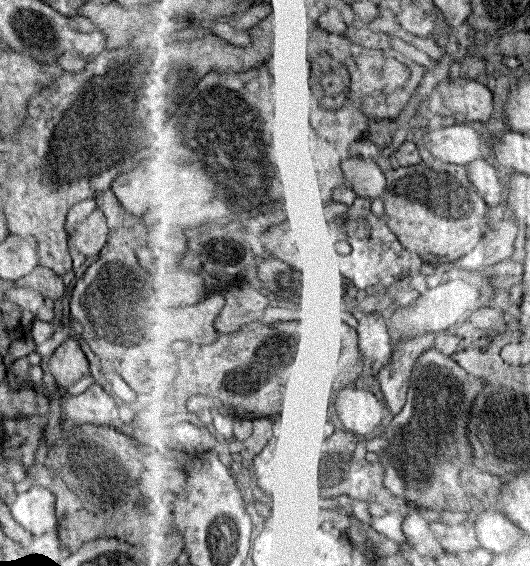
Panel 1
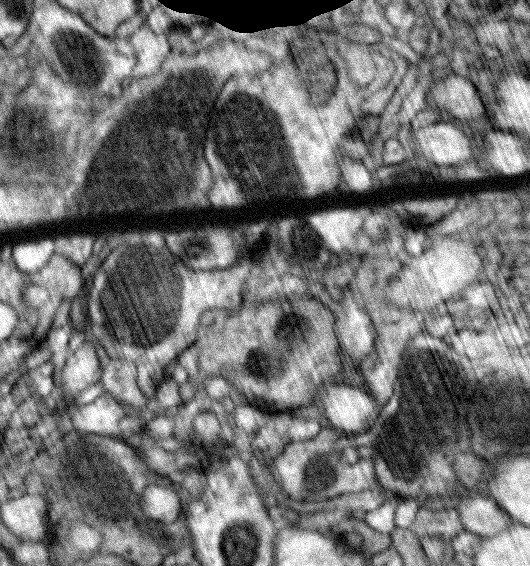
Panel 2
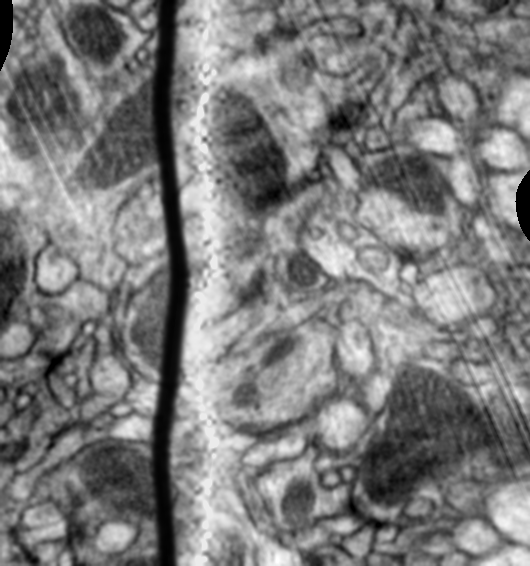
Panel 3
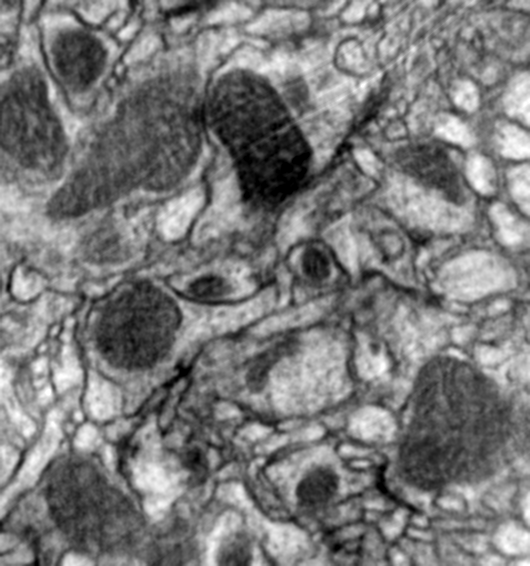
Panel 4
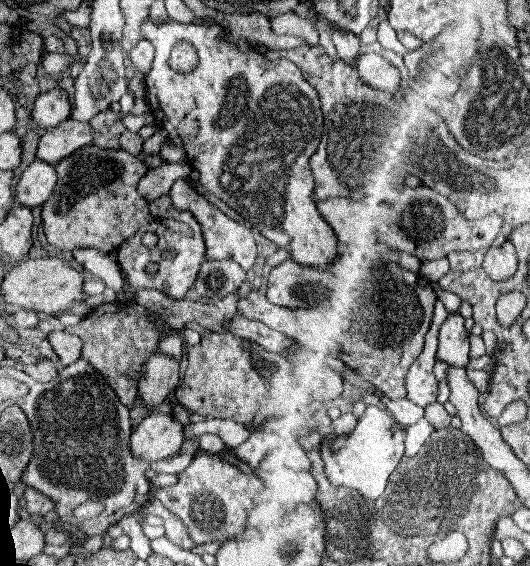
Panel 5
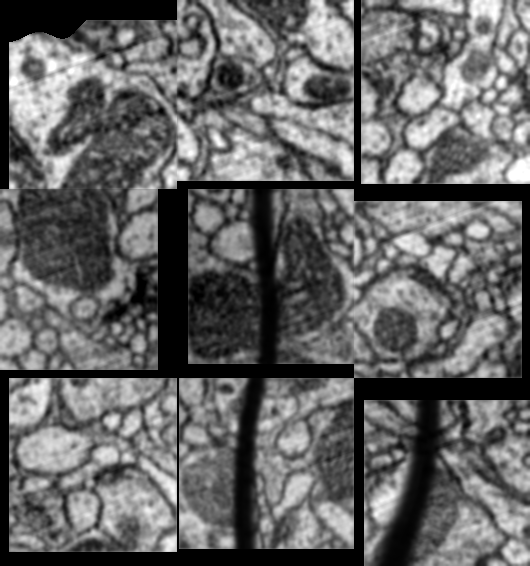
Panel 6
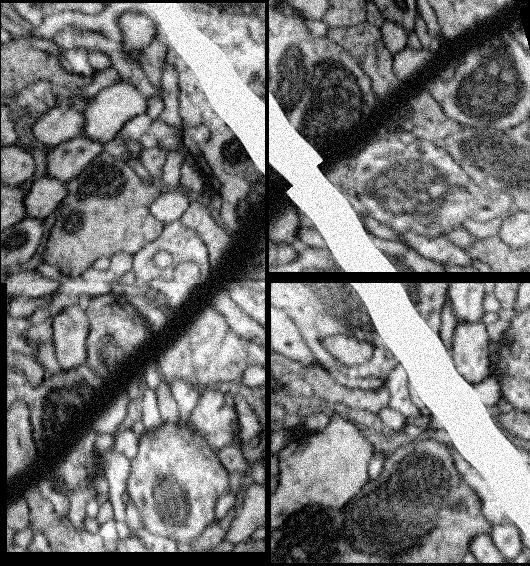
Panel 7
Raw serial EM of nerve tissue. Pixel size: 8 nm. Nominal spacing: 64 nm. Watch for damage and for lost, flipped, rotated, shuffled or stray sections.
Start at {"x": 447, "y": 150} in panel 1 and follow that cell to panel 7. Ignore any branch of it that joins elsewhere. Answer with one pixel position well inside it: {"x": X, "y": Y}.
{"x": 65, "y": 162}

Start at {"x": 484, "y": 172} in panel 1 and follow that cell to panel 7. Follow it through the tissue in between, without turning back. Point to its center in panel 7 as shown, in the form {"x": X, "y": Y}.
{"x": 42, "y": 199}

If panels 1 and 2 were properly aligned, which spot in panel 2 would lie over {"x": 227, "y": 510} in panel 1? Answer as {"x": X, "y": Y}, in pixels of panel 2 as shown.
{"x": 246, "y": 514}

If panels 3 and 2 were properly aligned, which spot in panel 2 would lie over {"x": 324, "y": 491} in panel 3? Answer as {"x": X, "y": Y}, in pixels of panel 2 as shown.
{"x": 345, "y": 468}

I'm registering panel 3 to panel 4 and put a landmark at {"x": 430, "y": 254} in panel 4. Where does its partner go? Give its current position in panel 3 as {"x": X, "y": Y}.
{"x": 416, "y": 267}

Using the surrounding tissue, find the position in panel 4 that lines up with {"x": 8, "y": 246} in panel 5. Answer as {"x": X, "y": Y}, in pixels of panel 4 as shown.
{"x": 516, "y": 237}

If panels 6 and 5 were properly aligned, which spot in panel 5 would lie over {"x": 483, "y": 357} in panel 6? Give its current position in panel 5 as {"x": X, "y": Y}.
{"x": 293, "y": 519}

